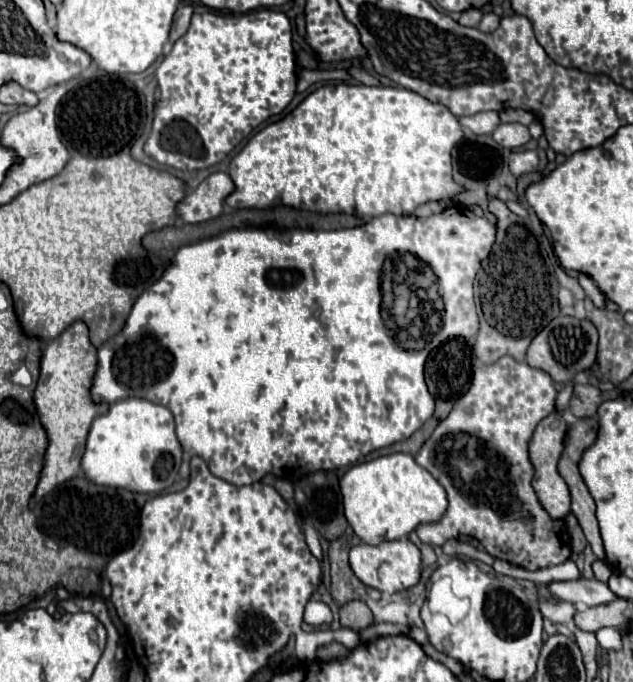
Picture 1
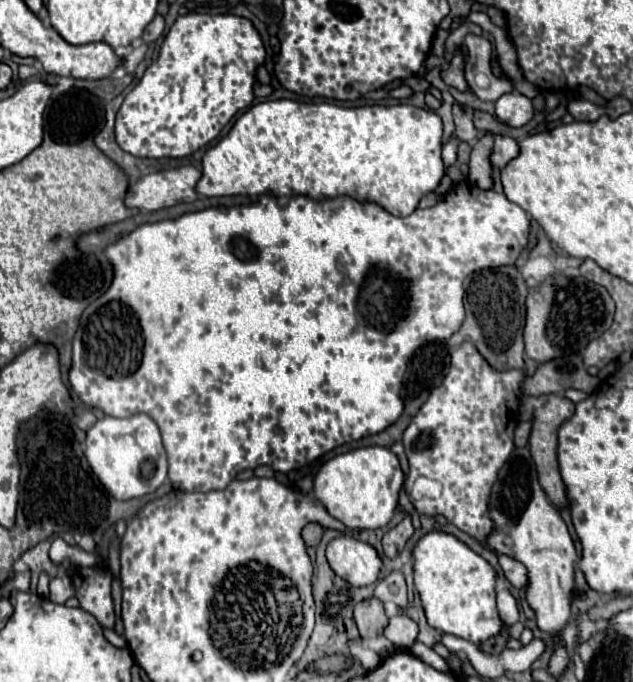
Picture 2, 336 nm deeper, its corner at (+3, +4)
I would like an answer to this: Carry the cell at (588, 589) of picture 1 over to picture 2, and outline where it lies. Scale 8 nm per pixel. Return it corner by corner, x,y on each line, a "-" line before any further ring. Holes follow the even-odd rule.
500,555
498,561
500,561
500,567
502,567
506,579
508,579
516,589
522,589
522,587
528,585
528,571
526,571
526,567
524,567
520,561
516,561
516,559
508,557
508,555

